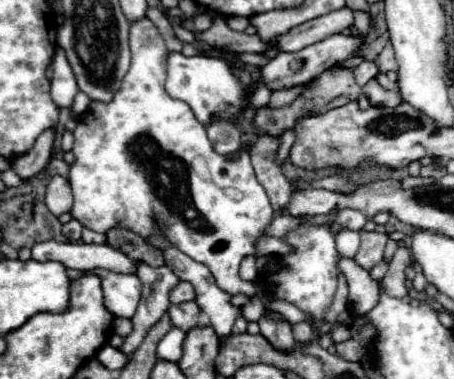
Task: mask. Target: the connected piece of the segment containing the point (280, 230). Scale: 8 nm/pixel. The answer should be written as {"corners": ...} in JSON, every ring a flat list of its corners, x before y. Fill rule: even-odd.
{"corners":[[278,215,274,221,272,221,272,229,268,229,268,233,272,237,284,237,288,235,290,231,298,229,302,225,302,217,294,217,294,215]]}

